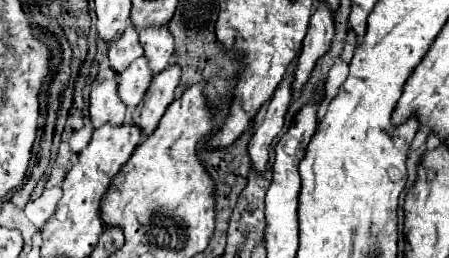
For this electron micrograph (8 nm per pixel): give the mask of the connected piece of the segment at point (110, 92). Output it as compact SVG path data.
M101 70L91 84L89 120L93 128L103 124L121 126L125 120L125 104L117 98L117 74L113 70Z

